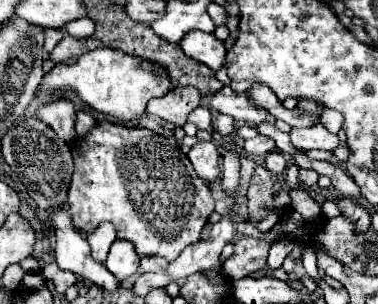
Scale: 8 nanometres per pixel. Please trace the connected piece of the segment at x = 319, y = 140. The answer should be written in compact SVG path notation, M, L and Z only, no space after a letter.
M317 123L307 129L291 129L291 143L299 151L309 151L309 149L323 149L323 151L333 151L339 145L339 137L329 133L325 125Z

